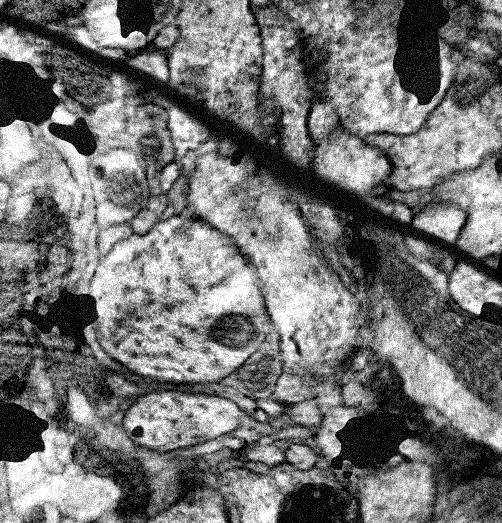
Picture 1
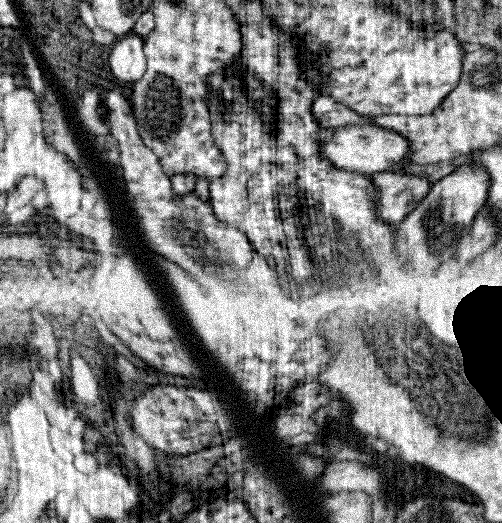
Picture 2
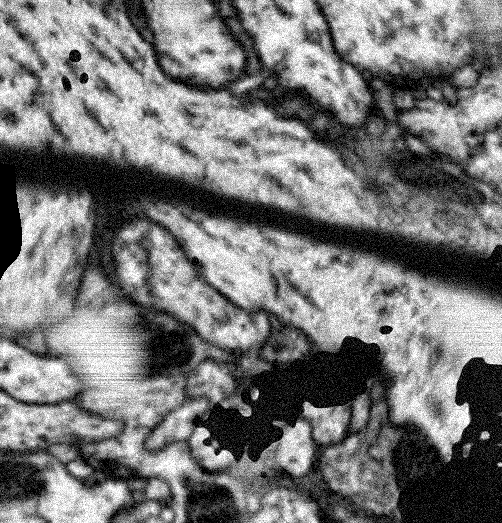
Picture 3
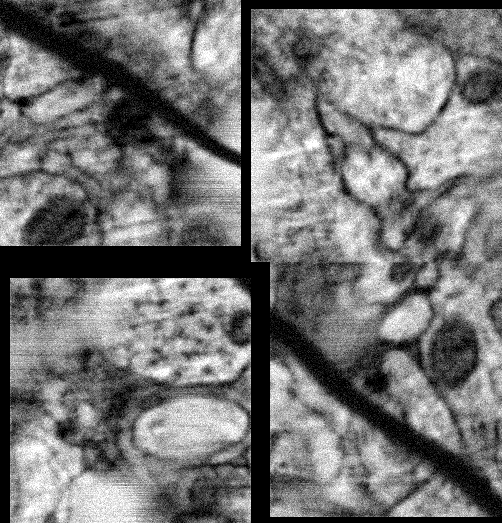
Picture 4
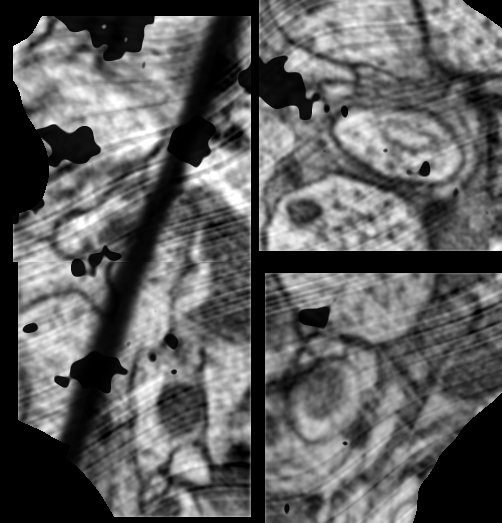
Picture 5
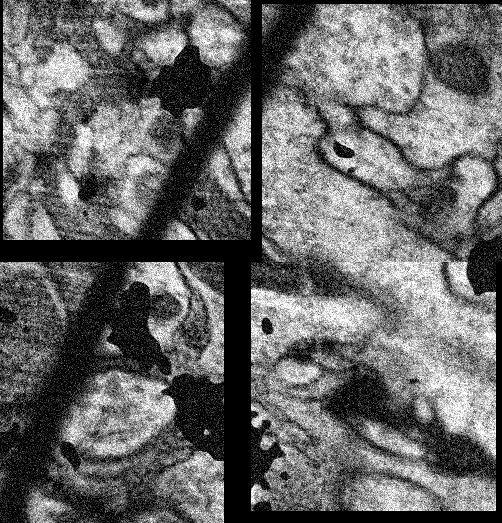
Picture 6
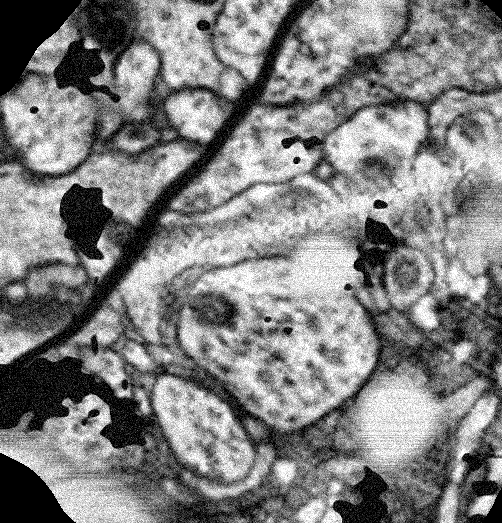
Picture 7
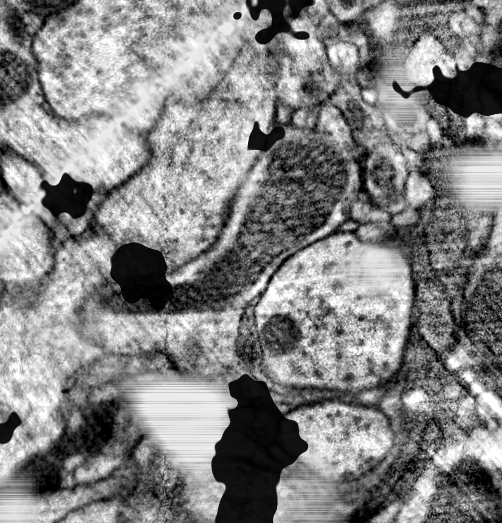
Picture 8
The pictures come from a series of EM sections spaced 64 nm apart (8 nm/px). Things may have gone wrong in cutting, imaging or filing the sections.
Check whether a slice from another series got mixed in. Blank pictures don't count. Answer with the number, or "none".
3

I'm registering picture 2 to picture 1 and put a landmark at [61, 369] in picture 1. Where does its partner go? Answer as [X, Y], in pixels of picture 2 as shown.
[64, 337]

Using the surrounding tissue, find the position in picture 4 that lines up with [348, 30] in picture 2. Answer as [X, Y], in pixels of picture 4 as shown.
[338, 19]

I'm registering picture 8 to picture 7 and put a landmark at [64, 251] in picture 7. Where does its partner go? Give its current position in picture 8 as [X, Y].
[91, 351]

